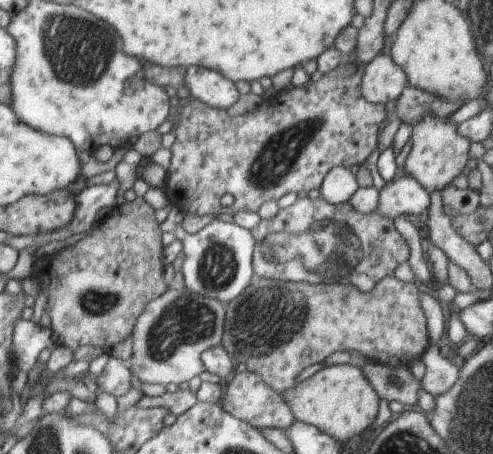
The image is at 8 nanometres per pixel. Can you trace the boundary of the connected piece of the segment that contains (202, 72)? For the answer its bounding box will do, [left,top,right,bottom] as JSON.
[182,67,240,110]

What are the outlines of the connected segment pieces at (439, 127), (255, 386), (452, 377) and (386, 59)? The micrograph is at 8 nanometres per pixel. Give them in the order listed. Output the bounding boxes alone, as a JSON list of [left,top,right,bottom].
[[403,115,472,192],[220,370,296,430],[421,345,459,396],[361,54,408,105]]

